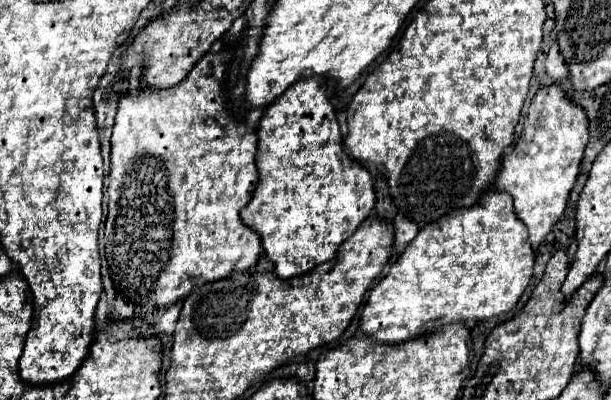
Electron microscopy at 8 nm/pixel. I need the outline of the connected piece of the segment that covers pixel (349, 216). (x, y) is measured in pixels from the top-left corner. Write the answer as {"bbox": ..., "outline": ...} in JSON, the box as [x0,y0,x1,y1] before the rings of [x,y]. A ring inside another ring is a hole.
{"bbox":[241,77,375,279],"outline":[[[323,77],[293,83],[271,107],[263,111],[257,127],[257,171],[259,181],[249,205],[241,209],[241,221],[259,233],[265,255],[275,265],[279,279],[289,279],[311,271],[315,265],[331,261],[335,249],[353,235],[375,207],[375,191],[371,173],[351,161],[343,149],[343,135],[335,117],[335,109],[327,99],[327,83]]]}

